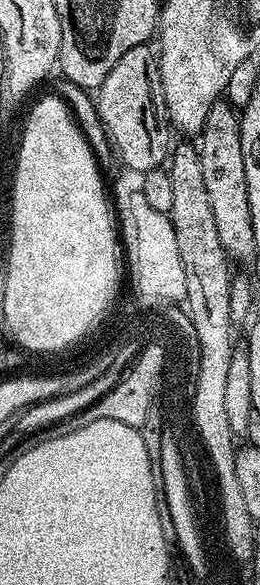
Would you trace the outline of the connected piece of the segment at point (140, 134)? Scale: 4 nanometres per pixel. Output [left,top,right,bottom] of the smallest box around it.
[95,45,171,173]

